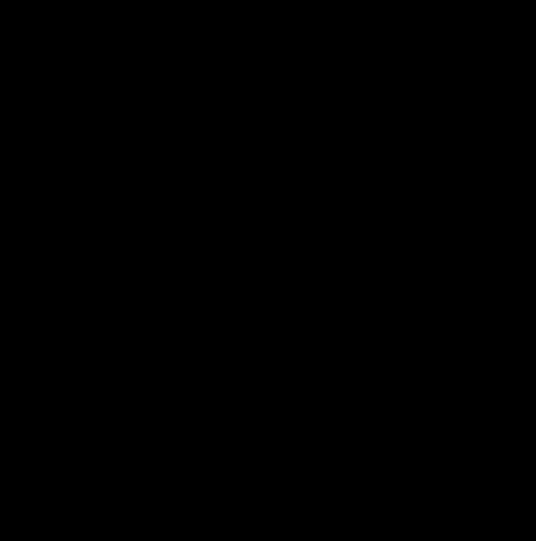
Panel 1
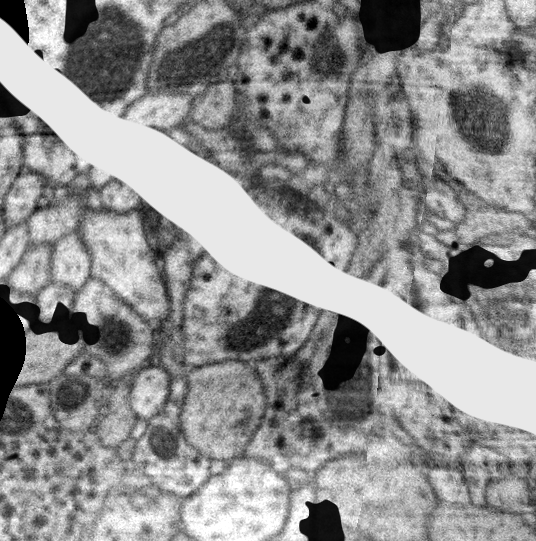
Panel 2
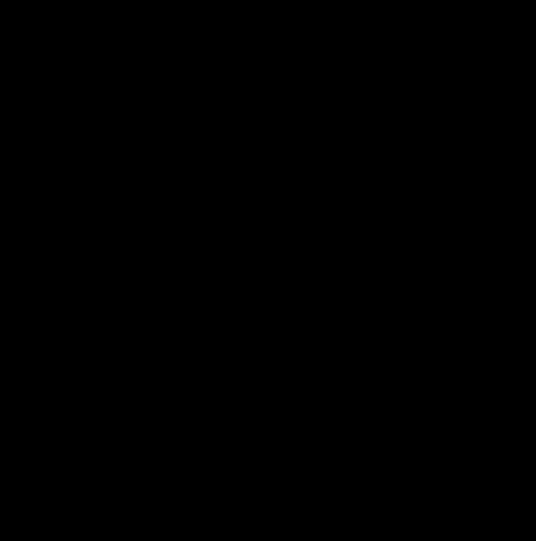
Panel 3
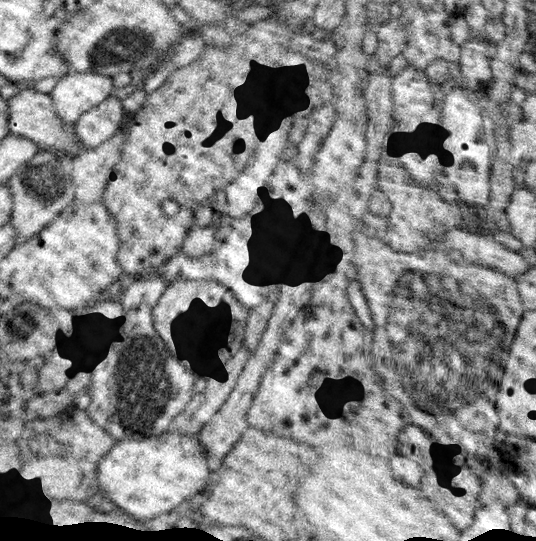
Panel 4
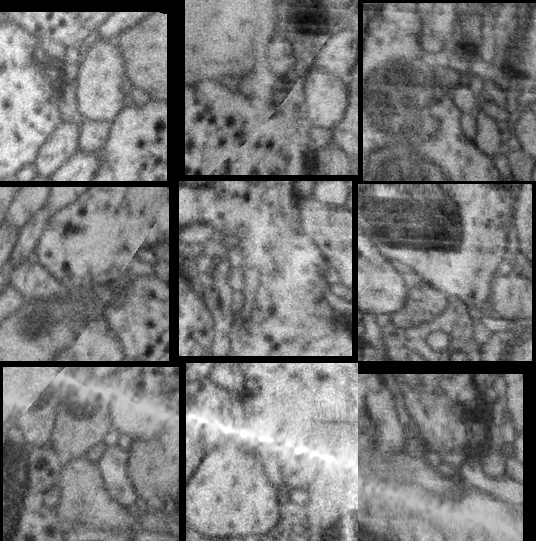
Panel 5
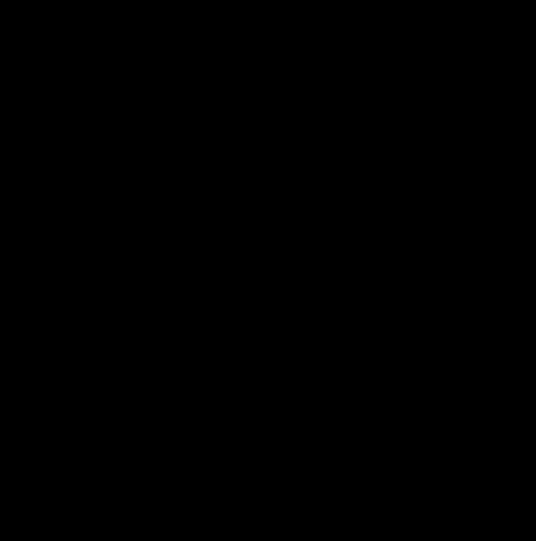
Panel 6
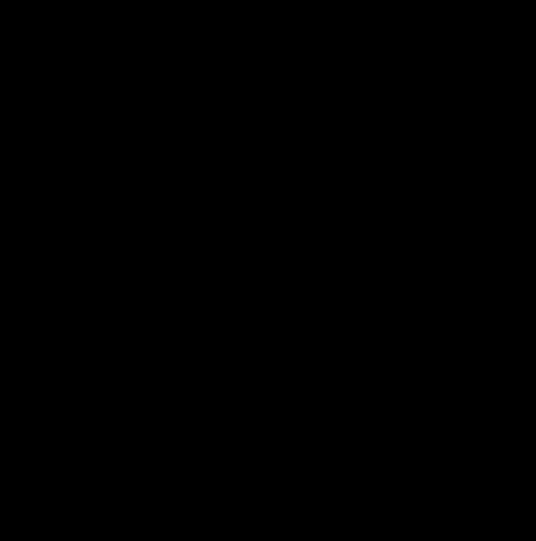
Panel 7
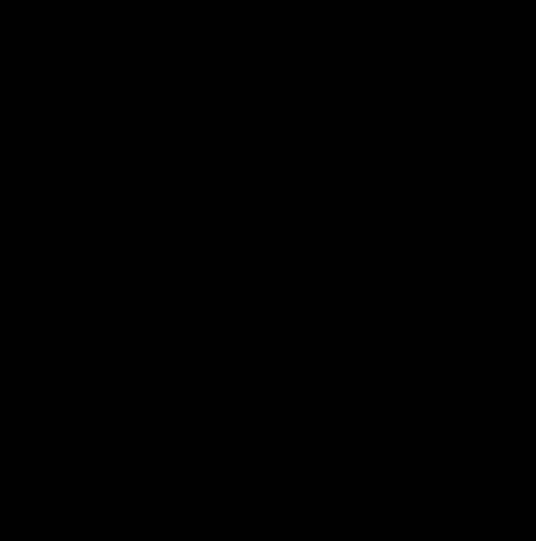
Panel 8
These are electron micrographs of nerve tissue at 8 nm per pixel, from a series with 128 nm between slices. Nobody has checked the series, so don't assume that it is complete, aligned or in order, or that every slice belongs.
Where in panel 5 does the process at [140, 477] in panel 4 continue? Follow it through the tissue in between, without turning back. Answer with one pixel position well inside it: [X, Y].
[230, 497]

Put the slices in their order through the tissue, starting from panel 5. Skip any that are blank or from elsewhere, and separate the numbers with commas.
5, 2, 4

